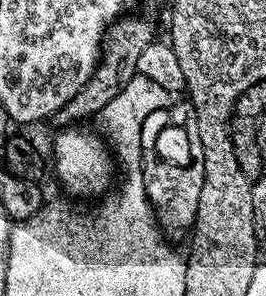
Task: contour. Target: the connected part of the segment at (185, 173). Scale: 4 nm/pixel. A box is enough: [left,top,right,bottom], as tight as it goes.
[139,102,203,233]

